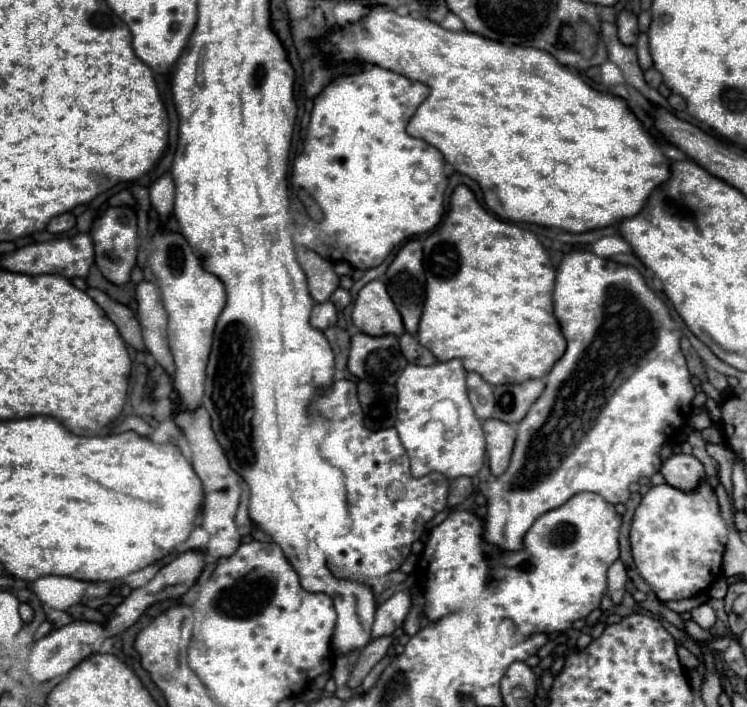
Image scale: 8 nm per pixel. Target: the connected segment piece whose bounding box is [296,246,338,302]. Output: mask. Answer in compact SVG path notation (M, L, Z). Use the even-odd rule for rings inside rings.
M302 246L296 248L296 260L306 274L308 290L314 302L328 302L330 294L338 288L338 276L334 272L334 266L316 252Z

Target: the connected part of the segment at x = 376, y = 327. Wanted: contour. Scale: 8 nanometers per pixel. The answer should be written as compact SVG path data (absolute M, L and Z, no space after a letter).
M372 280L358 292L352 310L352 320L354 326L358 326L362 332L370 336L384 336L384 334L400 336L404 332L402 318L392 298L388 296L382 280Z

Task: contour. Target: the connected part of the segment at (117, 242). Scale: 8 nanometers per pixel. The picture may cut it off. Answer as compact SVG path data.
M108 208L92 226L90 236L96 246L96 264L100 272L114 284L126 284L130 280L130 272L136 264L138 254L138 232L136 232L136 214L132 208Z

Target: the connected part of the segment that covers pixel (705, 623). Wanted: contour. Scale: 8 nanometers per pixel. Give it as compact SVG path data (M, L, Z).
M702 604L702 606L694 608L690 614L692 614L692 620L698 622L704 630L710 630L714 626L714 622L716 622L716 614L708 604Z

